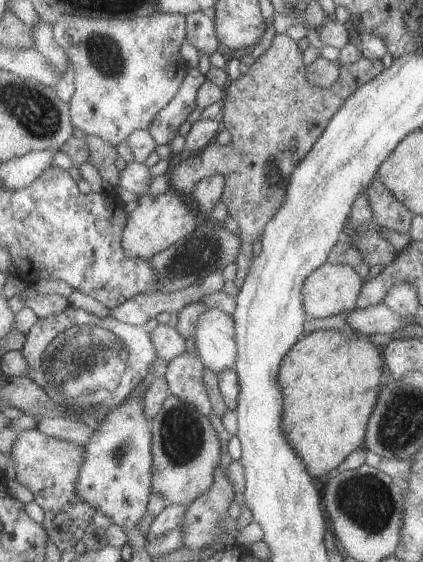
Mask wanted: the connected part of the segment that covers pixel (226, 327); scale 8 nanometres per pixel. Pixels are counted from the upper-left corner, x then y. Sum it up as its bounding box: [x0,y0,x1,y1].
[193,309,238,374]

